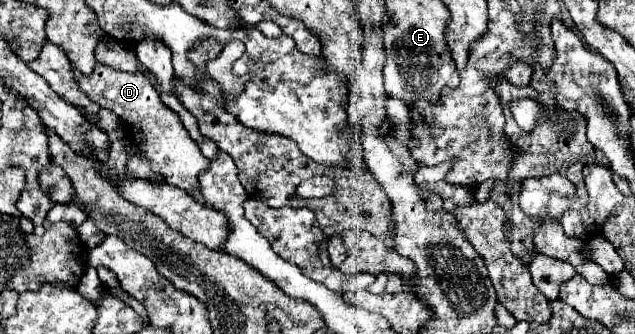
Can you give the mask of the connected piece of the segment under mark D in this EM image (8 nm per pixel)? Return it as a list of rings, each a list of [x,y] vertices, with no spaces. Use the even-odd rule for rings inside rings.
[[[96,62],[90,76],[82,74],[76,66],[72,66],[72,70],[78,86],[92,102],[118,112],[128,128],[132,128],[130,134],[134,142],[138,144],[138,148],[142,148],[142,152],[146,152],[146,156],[150,156],[150,160],[154,160],[154,164],[158,164],[158,168],[162,168],[162,176],[166,176],[166,182],[190,192],[198,200],[198,172],[206,168],[206,158],[202,156],[198,144],[190,138],[178,114],[164,106],[160,94],[148,80],[148,74],[142,70],[118,72],[112,66],[100,62]]]

